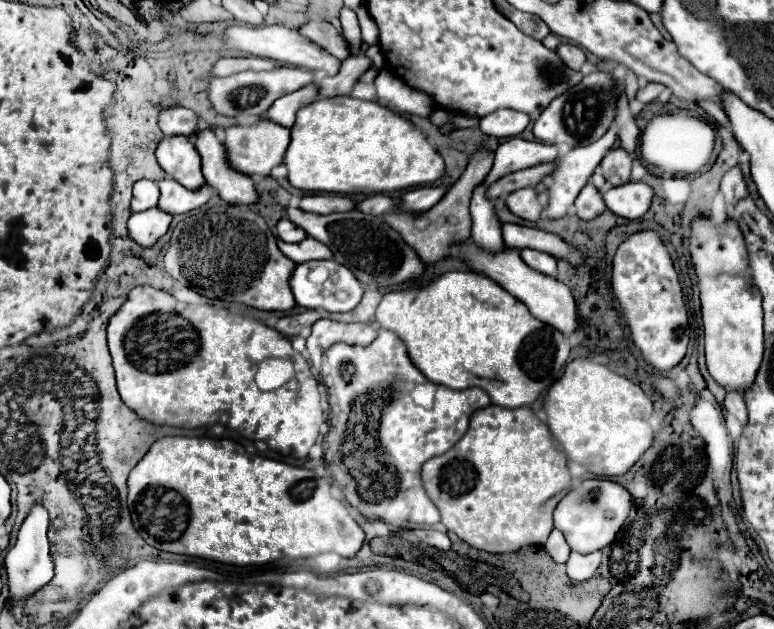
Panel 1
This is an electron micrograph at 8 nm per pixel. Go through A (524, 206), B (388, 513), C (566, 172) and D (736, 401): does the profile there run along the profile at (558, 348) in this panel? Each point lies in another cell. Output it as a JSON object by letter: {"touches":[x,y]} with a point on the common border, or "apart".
{"A":"apart","B":{"touches":[406,348]},"C":"apart","D":"apart"}

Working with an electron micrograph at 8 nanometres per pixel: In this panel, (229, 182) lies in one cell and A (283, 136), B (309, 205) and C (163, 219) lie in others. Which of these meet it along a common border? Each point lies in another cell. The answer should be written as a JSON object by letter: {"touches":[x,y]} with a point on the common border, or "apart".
{"A":{"touches":[229,160]},"B":"apart","C":"apart"}

